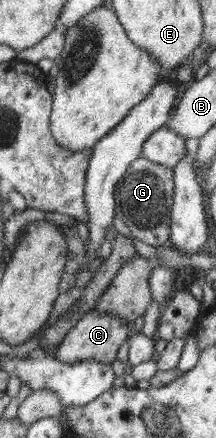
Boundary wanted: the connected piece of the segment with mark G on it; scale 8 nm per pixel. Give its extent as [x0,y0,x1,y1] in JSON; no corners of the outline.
[115,157,174,248]

